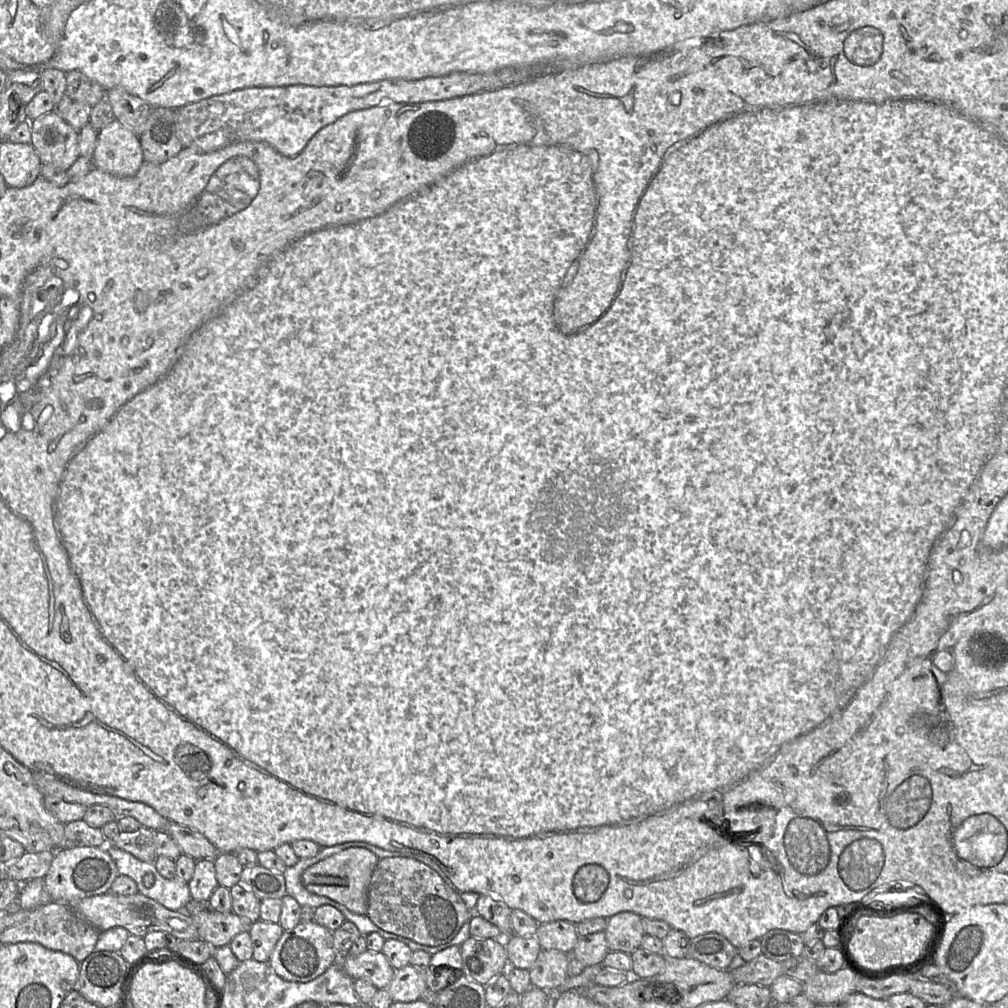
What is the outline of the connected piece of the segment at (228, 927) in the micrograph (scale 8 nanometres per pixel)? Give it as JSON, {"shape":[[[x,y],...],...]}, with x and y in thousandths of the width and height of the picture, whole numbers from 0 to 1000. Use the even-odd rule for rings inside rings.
{"shape":[[[205,894],[205,901],[204,902],[200,902],[198,904],[194,905],[193,907],[188,907],[188,908],[191,911],[191,914],[194,917],[197,932],[206,936],[210,940],[216,940],[218,938],[227,938],[228,934],[235,927],[242,925],[242,924],[246,925],[249,917],[252,916],[252,915],[245,913],[244,911],[241,911],[241,910],[234,908],[231,905],[218,906],[218,905],[213,904],[213,903],[210,903],[210,902],[206,901],[206,894]]]}

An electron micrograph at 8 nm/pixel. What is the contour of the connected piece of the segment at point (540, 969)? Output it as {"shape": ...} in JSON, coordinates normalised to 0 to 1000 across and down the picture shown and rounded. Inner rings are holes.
{"shape":[[[538,942],[525,962],[527,978],[540,983],[552,982],[564,969],[565,946],[554,942]]]}

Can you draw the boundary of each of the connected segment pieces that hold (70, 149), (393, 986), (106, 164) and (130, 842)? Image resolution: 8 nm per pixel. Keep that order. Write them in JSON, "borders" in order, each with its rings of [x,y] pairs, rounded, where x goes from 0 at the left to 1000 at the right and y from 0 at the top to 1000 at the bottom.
{"borders":[[[[56,110],[44,113],[30,122],[30,142],[42,163],[67,169],[78,156],[78,131]]],[[[409,957],[393,962],[389,973],[383,980],[391,995],[416,992],[423,981],[421,964]]],[[[113,118],[97,132],[92,166],[116,176],[133,175],[141,165],[138,136]]],[[[139,820],[133,825],[119,825],[108,837],[128,845],[135,851],[143,855],[154,855],[156,851],[155,824]]]]}

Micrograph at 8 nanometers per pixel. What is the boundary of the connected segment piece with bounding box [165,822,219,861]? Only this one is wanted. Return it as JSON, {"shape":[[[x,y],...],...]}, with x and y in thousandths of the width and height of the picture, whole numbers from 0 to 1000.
{"shape":[[[167,815],[164,825],[174,834],[182,847],[191,852],[212,852],[215,841],[199,826],[174,815]]]}

